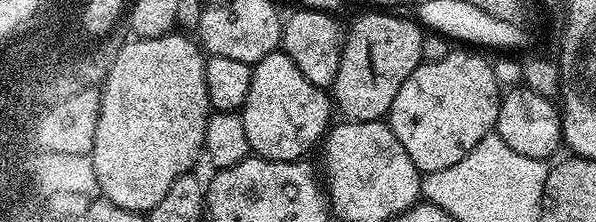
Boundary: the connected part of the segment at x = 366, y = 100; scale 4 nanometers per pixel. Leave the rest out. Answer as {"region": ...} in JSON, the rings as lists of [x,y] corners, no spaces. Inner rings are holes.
{"region":[[[364,16],[361,20],[356,20],[352,24],[352,29],[347,29],[346,35],[342,40],[340,49],[340,65],[338,66],[338,74],[333,82],[330,92],[334,97],[334,104],[337,109],[340,108],[345,112],[349,121],[355,122],[358,120],[384,120],[387,117],[390,106],[394,102],[394,94],[398,94],[398,86],[402,86],[402,82],[406,82],[406,78],[410,78],[412,71],[422,62],[423,40],[425,33],[422,31],[421,25],[415,19],[403,20],[400,16]]]}

